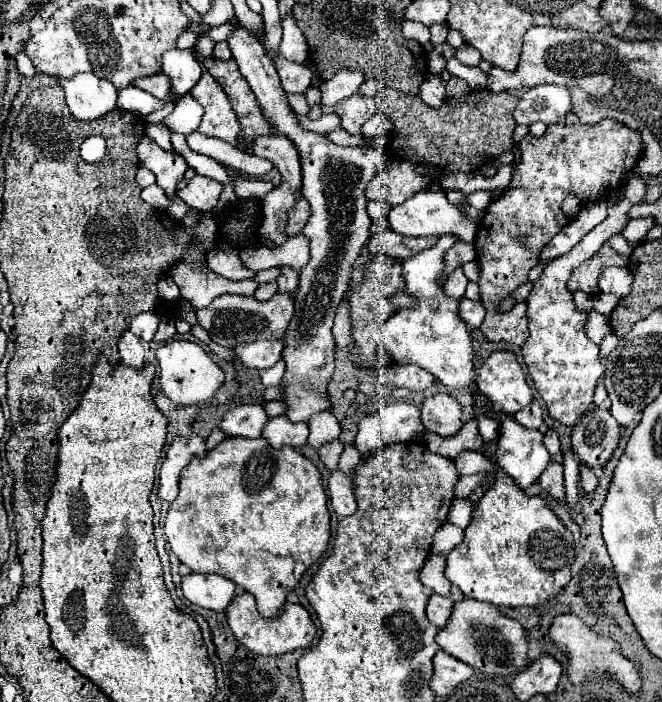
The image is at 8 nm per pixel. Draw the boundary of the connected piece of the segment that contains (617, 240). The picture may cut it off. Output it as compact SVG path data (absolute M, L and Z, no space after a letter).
M616 234L616 236L612 236L610 240L608 240L608 244L610 246L614 246L616 248L616 252L622 252L622 256L630 256L630 252L632 252L632 248L630 248L630 244L624 240L624 236L622 234Z

